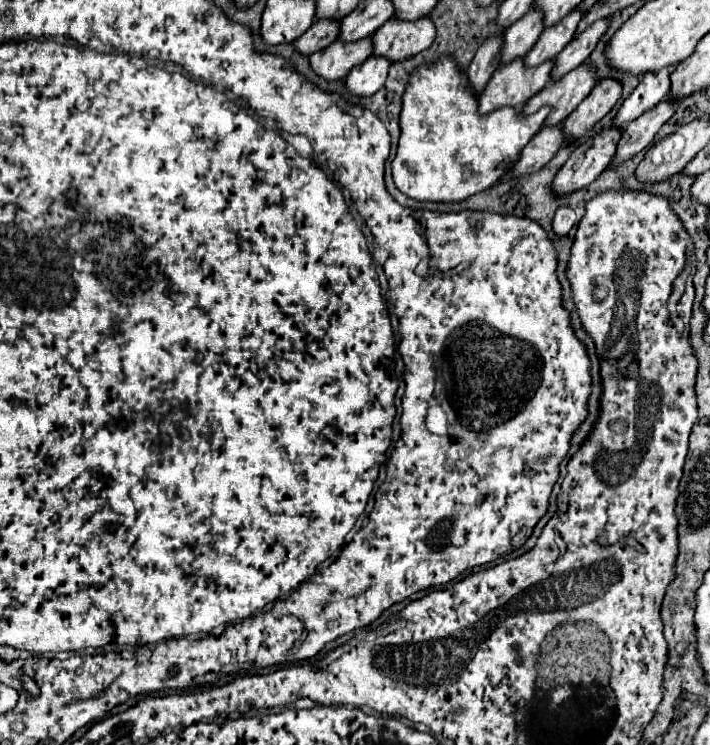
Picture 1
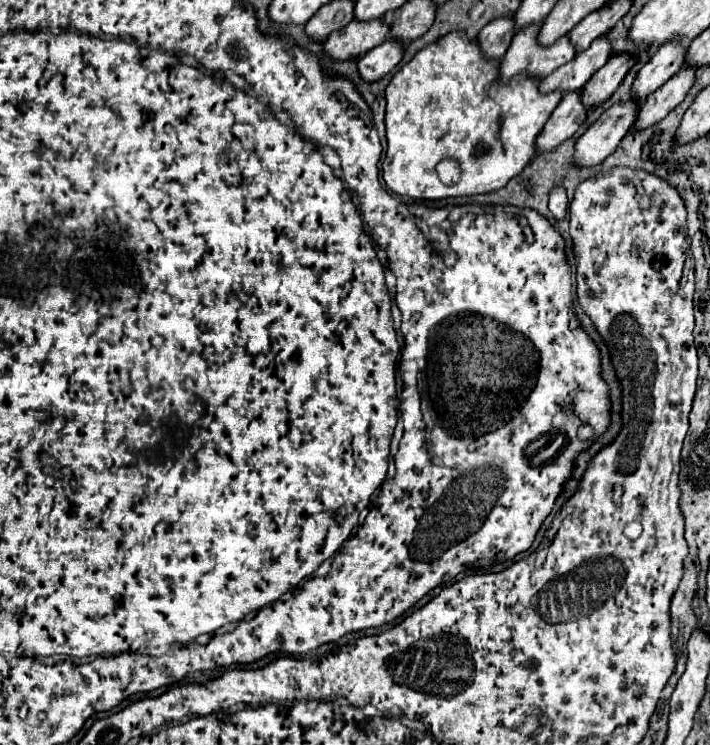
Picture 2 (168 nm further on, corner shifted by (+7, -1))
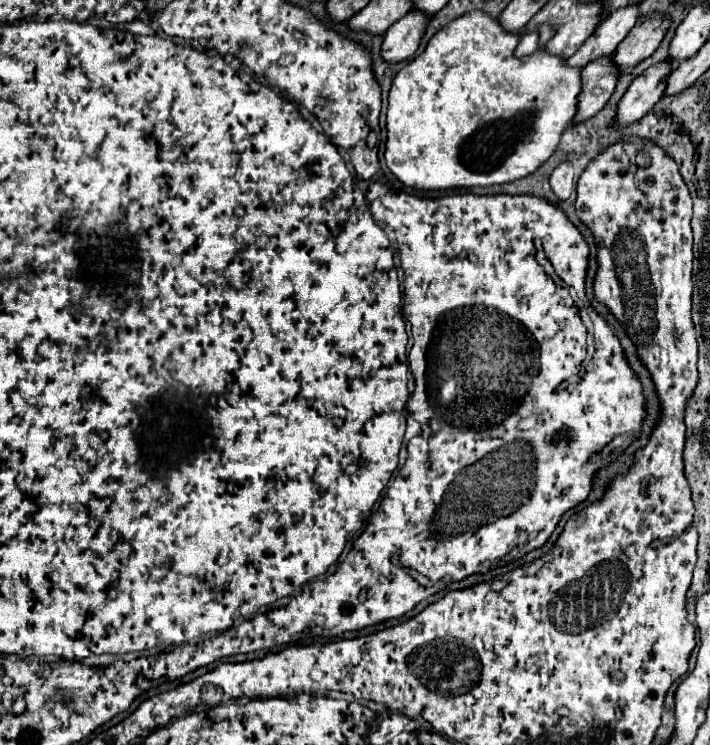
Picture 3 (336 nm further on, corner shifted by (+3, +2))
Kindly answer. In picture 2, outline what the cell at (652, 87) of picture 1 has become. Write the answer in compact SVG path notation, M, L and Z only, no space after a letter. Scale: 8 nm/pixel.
M670 41L652 55L652 59L636 73L632 83L630 99L642 103L650 93L662 87L670 77L674 77L684 67L684 47L680 41Z

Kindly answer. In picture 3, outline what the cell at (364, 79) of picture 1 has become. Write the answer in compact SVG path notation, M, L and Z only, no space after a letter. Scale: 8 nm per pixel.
M412 8L404 18L392 24L384 34L382 58L392 64L400 60L408 60L418 50L428 20L430 18L424 16L424 12L416 12L416 8Z

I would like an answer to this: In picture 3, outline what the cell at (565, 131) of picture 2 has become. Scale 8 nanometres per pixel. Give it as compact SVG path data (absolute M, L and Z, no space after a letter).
M604 56L604 60L592 60L582 70L582 92L578 102L578 114L574 122L592 118L598 114L616 88L616 80L620 76L620 68L614 64L612 56Z

